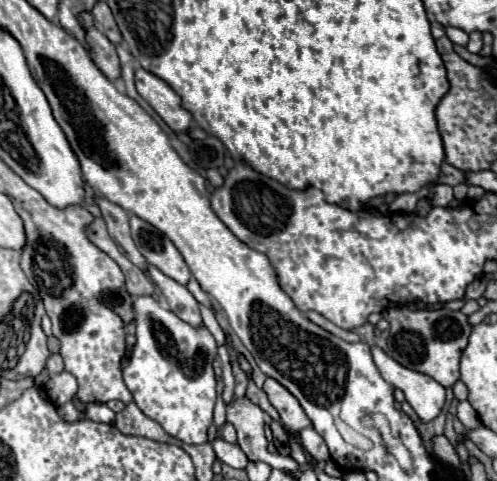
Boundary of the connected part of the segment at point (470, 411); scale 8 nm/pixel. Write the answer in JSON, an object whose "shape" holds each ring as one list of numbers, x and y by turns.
{"shape":[[464,400,458,404,458,420,464,424,466,430,474,430,480,426,480,420,478,420,478,414,474,412,474,408]]}

